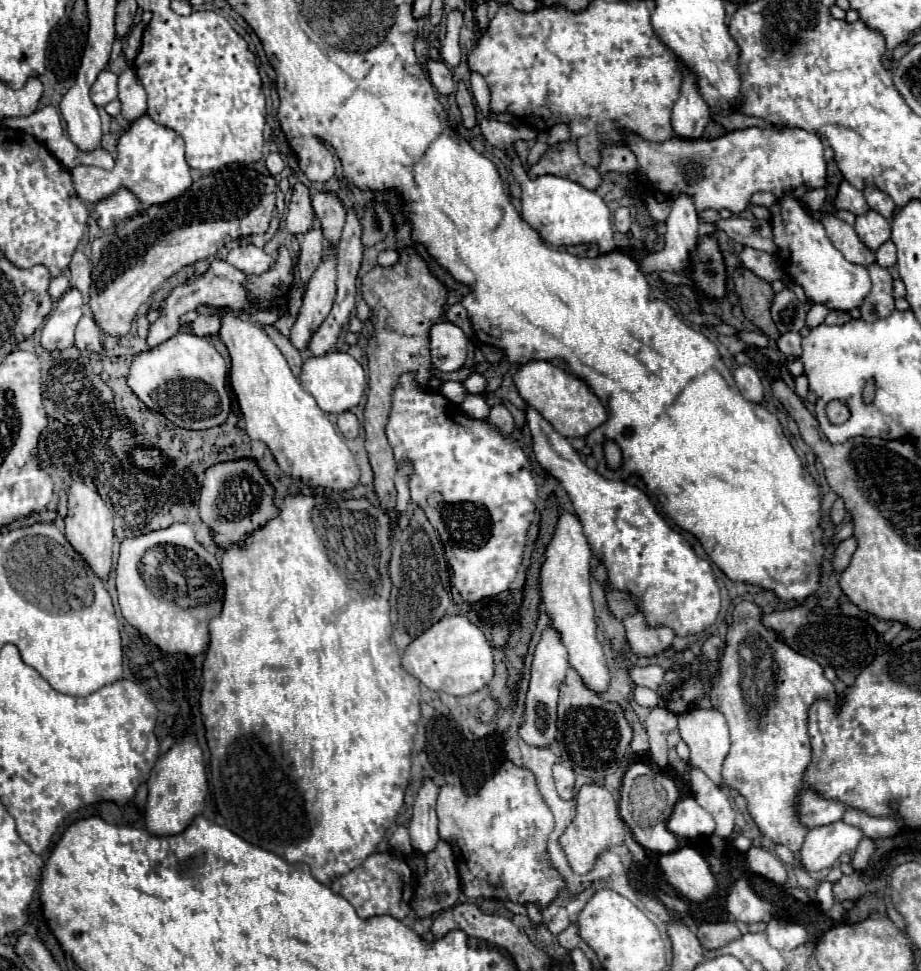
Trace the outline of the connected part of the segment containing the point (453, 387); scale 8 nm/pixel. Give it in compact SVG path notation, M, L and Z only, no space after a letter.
M447 381L447 383L443 383L441 393L443 393L449 401L453 401L453 403L457 403L457 405L461 405L461 403L463 403L463 399L467 397L467 393L465 393L463 385L461 385L461 383L457 383L457 381Z

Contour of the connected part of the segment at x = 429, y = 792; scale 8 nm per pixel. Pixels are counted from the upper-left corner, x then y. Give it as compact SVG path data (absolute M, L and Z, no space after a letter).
M431 779L423 781L413 805L413 817L409 821L409 837L411 845L419 855L431 853L439 843L437 833L437 815L435 815L435 801L437 801L437 785Z

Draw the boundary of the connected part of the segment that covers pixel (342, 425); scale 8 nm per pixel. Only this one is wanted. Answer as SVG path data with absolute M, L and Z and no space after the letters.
M345 411L337 417L337 427L347 439L355 439L359 435L359 429L361 429L359 419L351 411Z

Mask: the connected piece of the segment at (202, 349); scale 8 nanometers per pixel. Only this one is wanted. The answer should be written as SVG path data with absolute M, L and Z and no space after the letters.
M179 331L175 337L171 337L171 339L167 339L163 345L157 345L155 349L147 349L147 351L141 351L141 353L137 353L135 355L135 359L133 359L133 363L131 363L131 371L129 371L129 377L127 377L127 385L129 385L129 389L151 409L151 411L155 411L155 413L163 413L171 423L175 423L177 427L183 427L183 429L209 429L209 427L217 427L217 425L221 425L221 423L225 423L225 419L227 419L227 415L229 415L229 409L231 409L231 399L229 399L229 389L227 389L227 363L225 363L225 359L215 351L215 347L209 343L209 339L207 337L211 336L205 336L205 337L197 337L197 335L191 335L191 333L187 333L187 331Z

